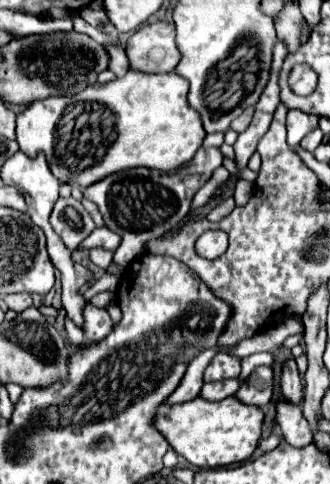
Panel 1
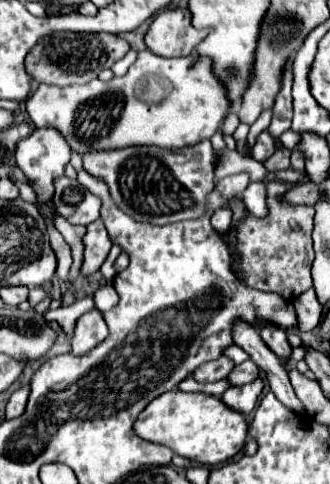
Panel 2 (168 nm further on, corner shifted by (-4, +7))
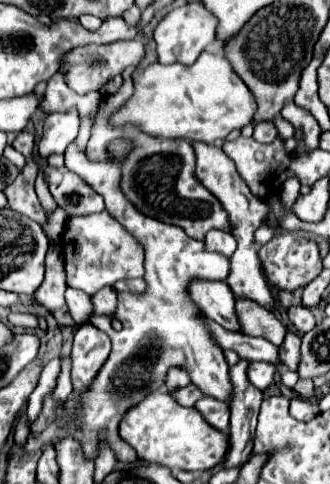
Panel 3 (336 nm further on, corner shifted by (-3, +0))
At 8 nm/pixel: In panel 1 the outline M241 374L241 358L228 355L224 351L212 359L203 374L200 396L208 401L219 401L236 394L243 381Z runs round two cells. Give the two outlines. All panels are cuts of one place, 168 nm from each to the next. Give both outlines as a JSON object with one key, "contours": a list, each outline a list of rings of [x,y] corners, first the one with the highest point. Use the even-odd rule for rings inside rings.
{"contours":[[[[224,351],[212,359],[203,374],[203,382],[239,377],[241,374],[241,358],[228,355]]],[[[241,377],[208,382],[202,385],[199,395],[208,401],[224,400],[224,398],[234,396],[236,391],[240,389],[242,383]]]]}

